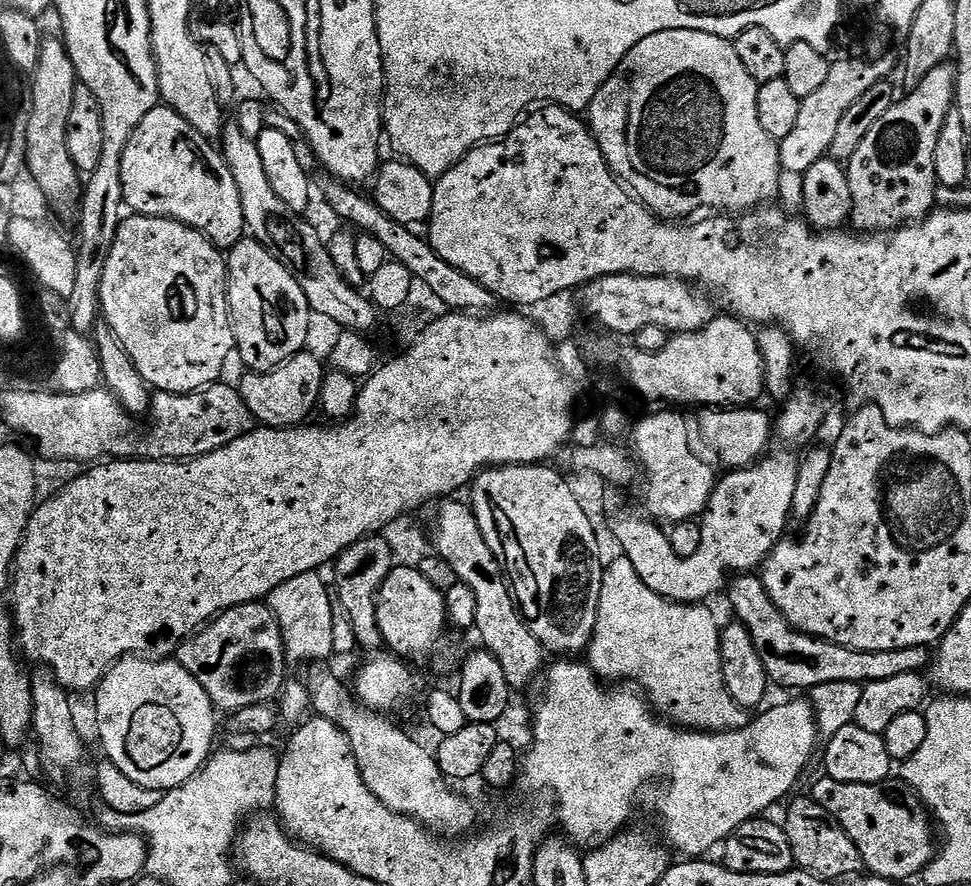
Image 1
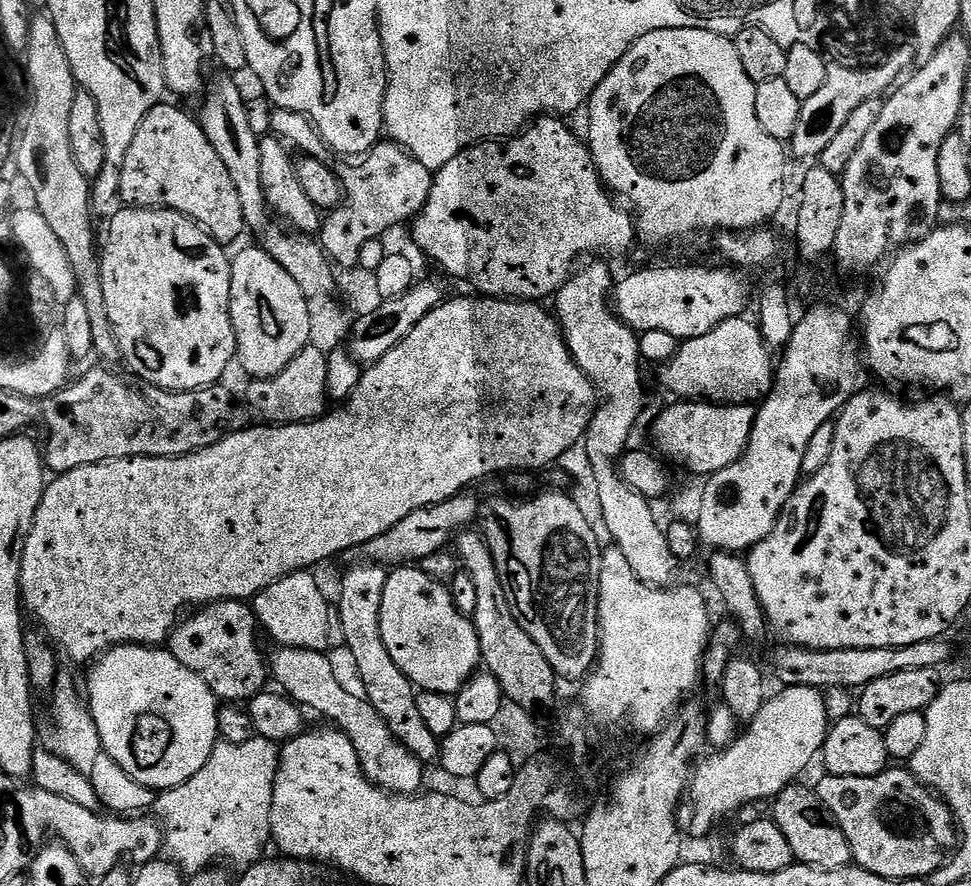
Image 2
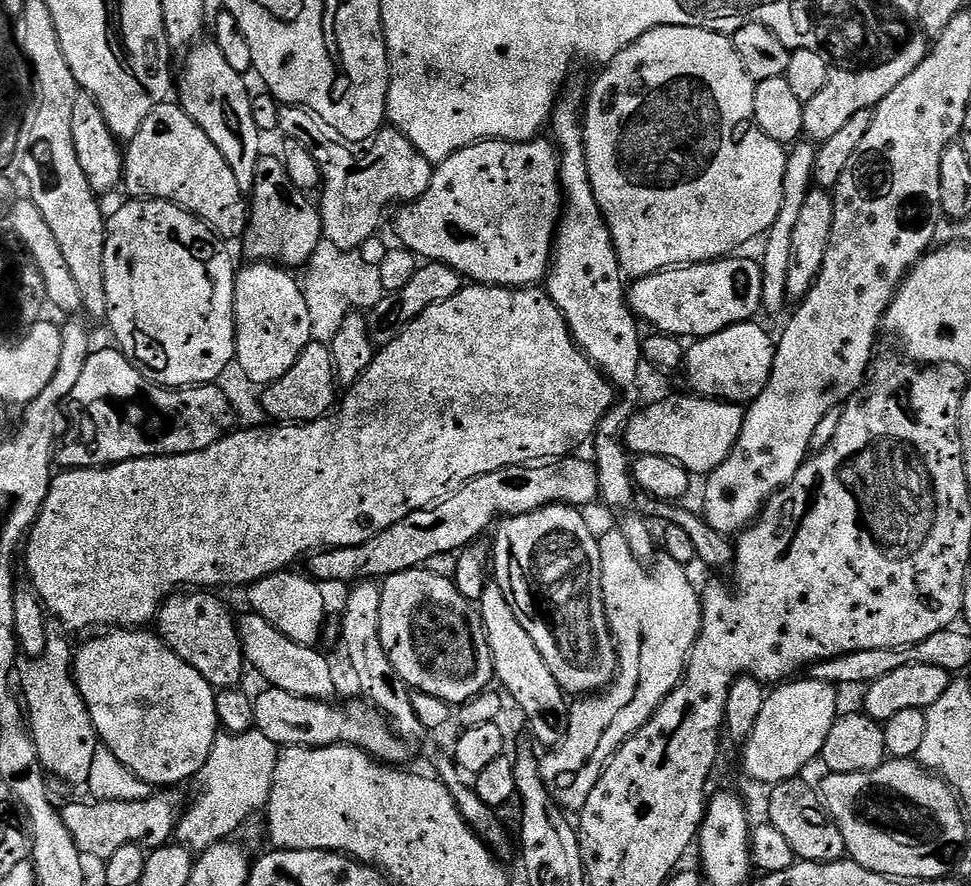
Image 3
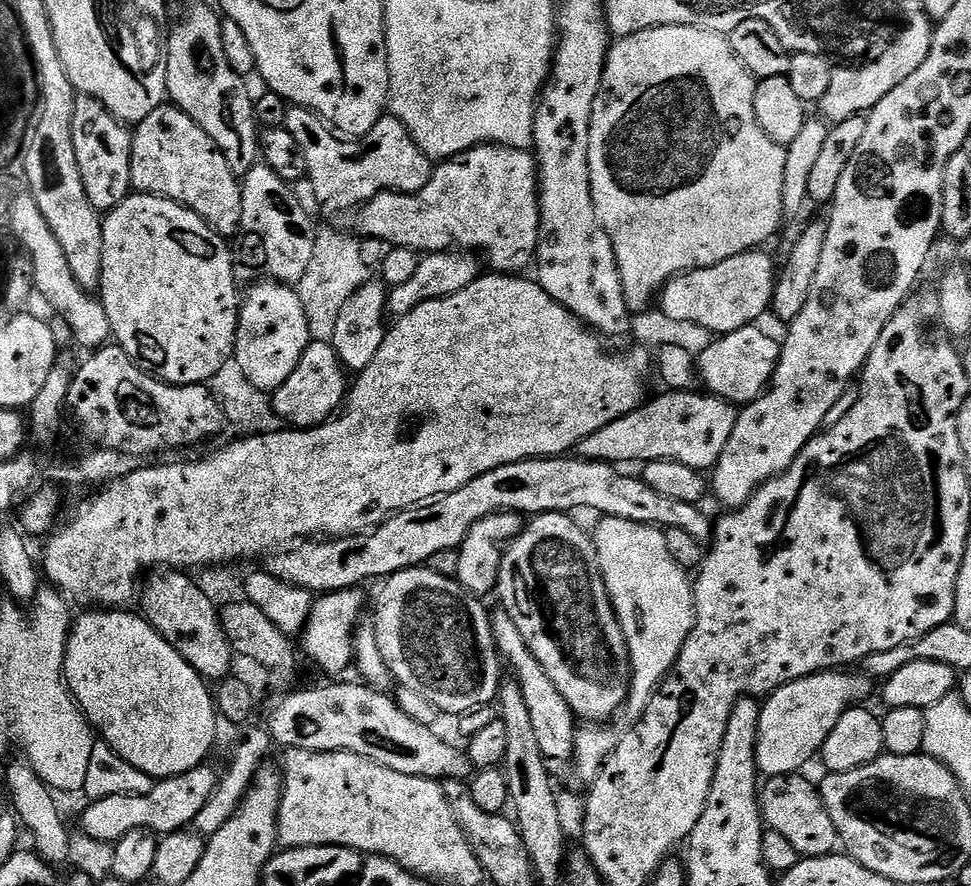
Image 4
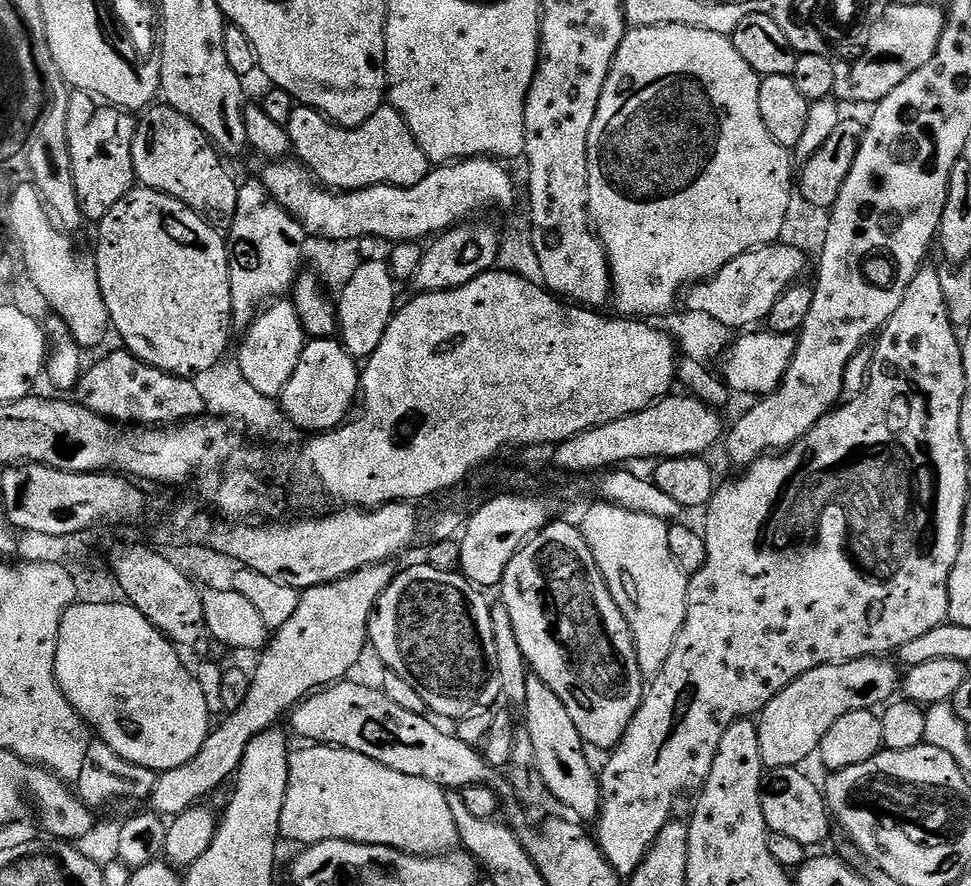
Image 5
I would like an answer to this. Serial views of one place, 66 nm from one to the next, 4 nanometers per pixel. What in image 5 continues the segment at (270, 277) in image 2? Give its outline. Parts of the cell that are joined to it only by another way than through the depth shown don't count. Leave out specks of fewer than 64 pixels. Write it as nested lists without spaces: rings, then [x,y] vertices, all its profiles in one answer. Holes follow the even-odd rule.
[[[288,298],[269,303],[243,336],[244,341],[240,344],[238,357],[242,374],[246,374],[246,379],[262,394],[279,398],[286,382],[290,382],[294,370],[298,367],[298,358],[302,358],[306,343],[306,333],[298,318],[296,305]]]

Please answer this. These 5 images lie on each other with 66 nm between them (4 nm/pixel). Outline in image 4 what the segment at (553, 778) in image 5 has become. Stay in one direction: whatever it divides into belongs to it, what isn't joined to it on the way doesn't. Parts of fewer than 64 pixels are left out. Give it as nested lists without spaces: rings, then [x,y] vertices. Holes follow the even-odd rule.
[[[503,610],[493,611],[491,618],[496,649],[500,651],[507,667],[509,664],[516,671],[514,679],[520,684],[522,695],[526,700],[526,707],[530,710],[531,725],[534,726],[535,738],[539,743],[542,758],[552,770],[564,768],[567,764],[569,767],[576,749],[578,727],[578,720],[572,707],[568,705],[566,698],[562,698],[562,694],[558,694],[558,686],[554,686],[554,682],[550,682],[550,678],[546,675],[546,670],[542,670],[538,658],[534,658],[530,646],[526,646],[526,638],[522,638],[518,626],[514,626],[514,618],[510,618],[510,614]]]

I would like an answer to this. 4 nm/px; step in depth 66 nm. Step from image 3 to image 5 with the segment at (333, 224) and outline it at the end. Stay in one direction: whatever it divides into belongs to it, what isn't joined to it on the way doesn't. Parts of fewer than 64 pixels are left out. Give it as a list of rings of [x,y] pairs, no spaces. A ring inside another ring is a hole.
[[[297,106],[290,118],[287,131],[292,143],[291,151],[298,154],[299,163],[303,164],[319,183],[329,190],[355,192],[357,188],[369,188],[375,184],[393,184],[399,188],[412,188],[430,171],[430,162],[418,146],[408,123],[402,113],[391,106],[377,110],[364,124],[356,128],[342,128],[332,123],[322,112],[307,106]]]

